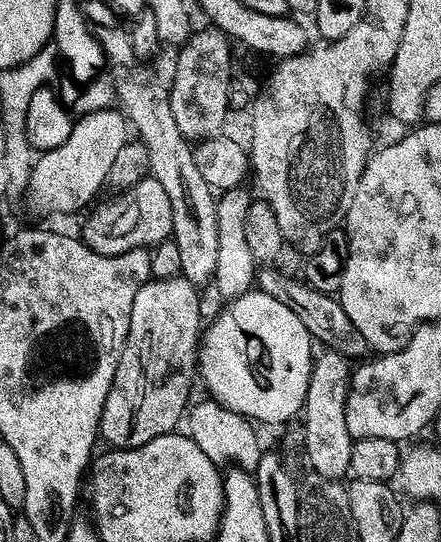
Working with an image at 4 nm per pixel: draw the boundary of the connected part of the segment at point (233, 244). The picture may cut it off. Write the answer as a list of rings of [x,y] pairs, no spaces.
[[[246,188],[227,190],[217,199],[216,208],[216,272],[210,282],[201,287],[198,303],[203,319],[212,320],[229,302],[244,296],[255,285],[254,269],[256,263],[252,252],[248,249],[248,240],[244,237],[244,220],[248,216],[248,208],[252,195]]]

